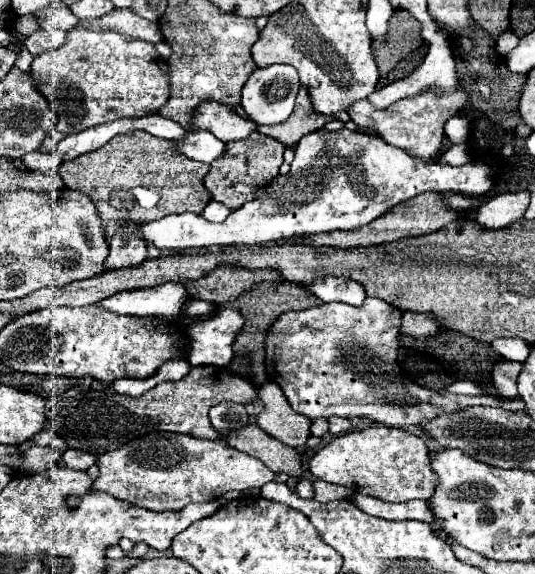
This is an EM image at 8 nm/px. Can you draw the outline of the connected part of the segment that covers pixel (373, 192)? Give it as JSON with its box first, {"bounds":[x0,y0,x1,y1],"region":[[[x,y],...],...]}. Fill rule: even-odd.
{"bounds":[149,128,493,250],"region":[[[343,128],[335,142],[327,142],[327,136],[327,132],[317,130],[301,138],[289,174],[279,174],[269,186],[257,190],[257,198],[233,210],[223,224],[209,224],[201,214],[191,212],[165,216],[157,222],[149,222],[149,242],[159,250],[287,242],[301,234],[365,226],[391,206],[429,190],[487,194],[493,188],[489,166],[477,160],[463,166],[427,164],[417,162],[417,158],[409,156],[403,148],[389,146],[375,134]]]}

